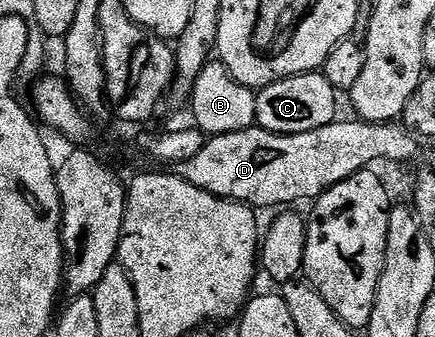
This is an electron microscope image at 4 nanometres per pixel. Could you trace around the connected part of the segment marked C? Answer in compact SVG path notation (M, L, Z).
M309 71L306 75L287 77L257 91L256 126L280 135L323 129L323 125L331 125L338 118L337 99L339 92L333 88L331 81L327 81L323 73Z

